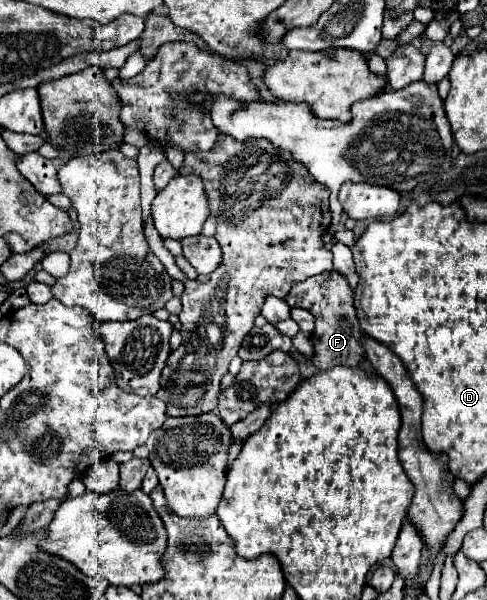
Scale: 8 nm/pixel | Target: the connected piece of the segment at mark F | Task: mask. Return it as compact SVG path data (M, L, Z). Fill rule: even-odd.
M334 270L322 272L318 276L310 276L304 282L292 284L288 296L284 298L290 308L304 308L312 312L316 318L316 328L312 332L312 344L314 344L314 356L312 364L318 370L328 370L332 366L358 366L366 360L366 352L360 344L362 330L356 316L354 306L354 290L352 286Z

